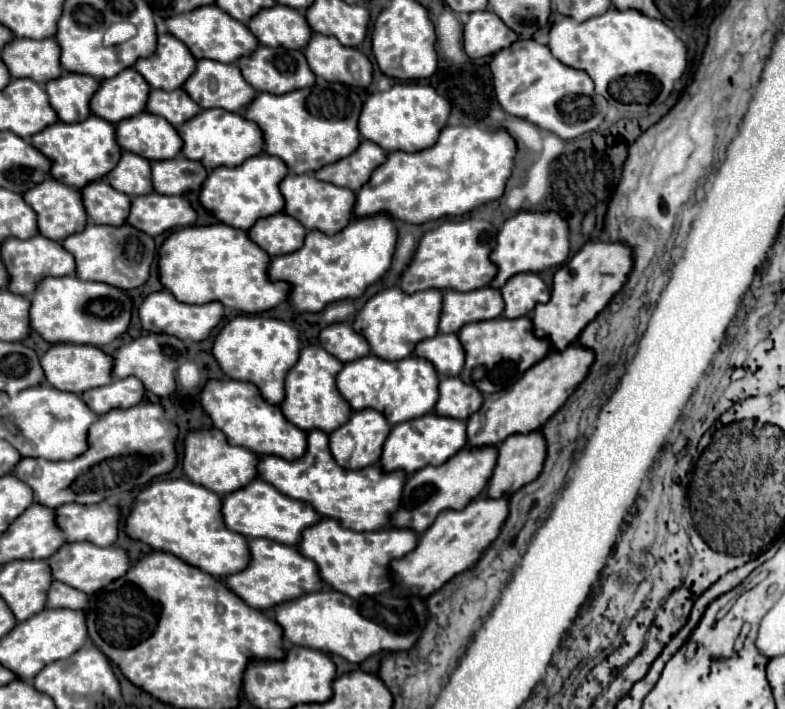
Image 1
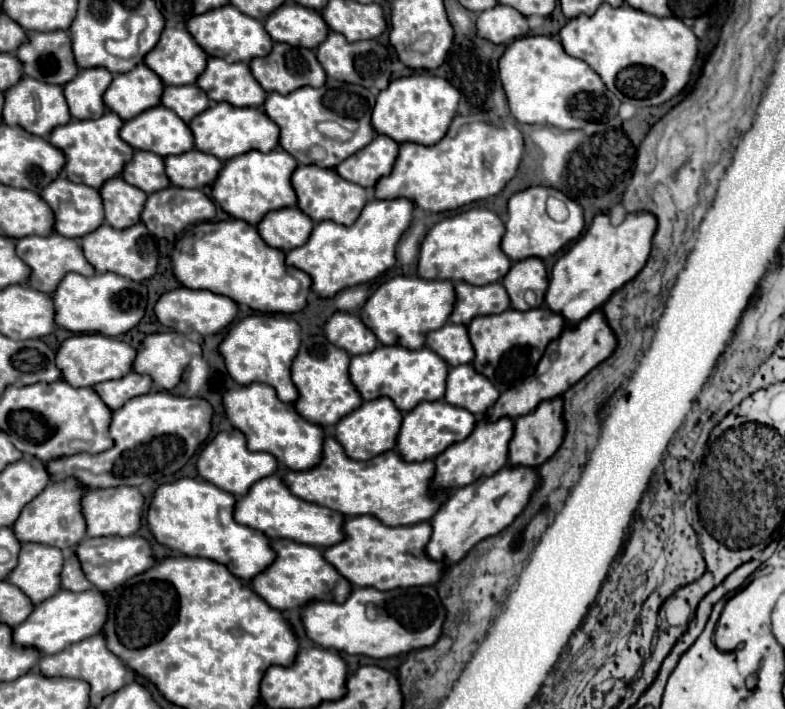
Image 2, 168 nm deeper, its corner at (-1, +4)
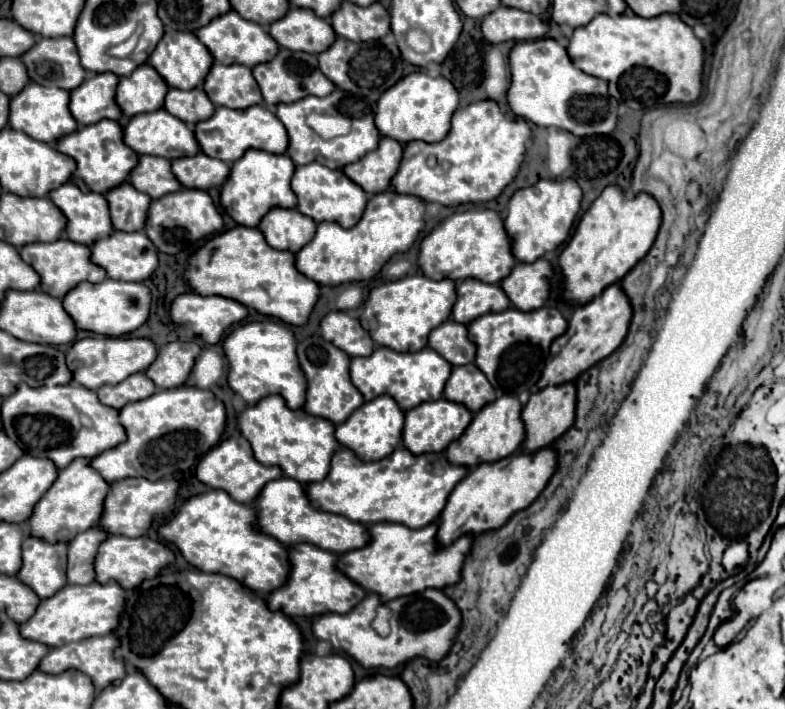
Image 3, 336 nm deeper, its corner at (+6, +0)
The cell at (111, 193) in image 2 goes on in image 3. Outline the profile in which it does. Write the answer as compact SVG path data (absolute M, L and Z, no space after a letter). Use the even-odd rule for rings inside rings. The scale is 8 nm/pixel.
M124 182L104 194L110 206L110 218L114 230L134 232L144 228L150 196L138 192L130 182Z

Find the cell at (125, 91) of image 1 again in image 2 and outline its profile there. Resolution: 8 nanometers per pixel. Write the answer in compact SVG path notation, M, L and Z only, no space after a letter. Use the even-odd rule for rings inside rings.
M143 62L131 72L117 74L105 92L105 104L121 120L131 120L137 114L161 102L163 80Z

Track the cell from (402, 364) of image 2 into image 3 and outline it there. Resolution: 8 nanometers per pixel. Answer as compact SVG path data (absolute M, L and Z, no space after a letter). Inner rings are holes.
M378 346L366 358L352 358L350 362L350 378L352 384L360 390L366 402L374 400L376 396L388 394L396 400L400 410L410 410L428 400L440 400L444 392L444 384L452 372L452 366L432 348L422 348L420 352L394 352L390 348Z

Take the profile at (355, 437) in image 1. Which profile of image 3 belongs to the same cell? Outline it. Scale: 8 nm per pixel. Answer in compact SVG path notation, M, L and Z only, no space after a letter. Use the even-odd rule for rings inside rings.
M378 396L362 404L358 410L350 414L346 422L336 426L336 440L340 446L352 450L358 460L374 462L392 454L400 446L402 426L404 426L404 412L398 408L398 404L390 396Z

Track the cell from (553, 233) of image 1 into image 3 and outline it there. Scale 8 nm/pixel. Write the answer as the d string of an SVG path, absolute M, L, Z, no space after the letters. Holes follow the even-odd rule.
M540 180L534 186L514 192L508 202L508 216L504 220L506 234L510 238L512 256L518 262L534 262L550 250L556 250L570 236L570 230L580 210L582 190L574 180Z

